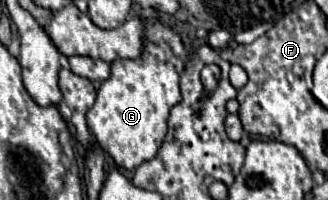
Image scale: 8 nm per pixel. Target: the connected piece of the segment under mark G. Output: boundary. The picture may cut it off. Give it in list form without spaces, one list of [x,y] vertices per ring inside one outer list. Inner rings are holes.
[[[145,19],[143,23],[145,23],[145,31],[143,31],[145,47],[143,47],[141,57],[139,59],[117,59],[111,63],[111,77],[101,83],[95,105],[85,115],[87,127],[89,127],[91,135],[95,137],[95,141],[99,143],[99,147],[103,151],[107,151],[121,169],[127,169],[127,171],[137,169],[141,163],[145,163],[157,155],[157,151],[165,139],[165,133],[167,133],[169,111],[181,99],[179,75],[189,57],[177,31],[173,31],[171,27],[165,27],[159,19]]]

